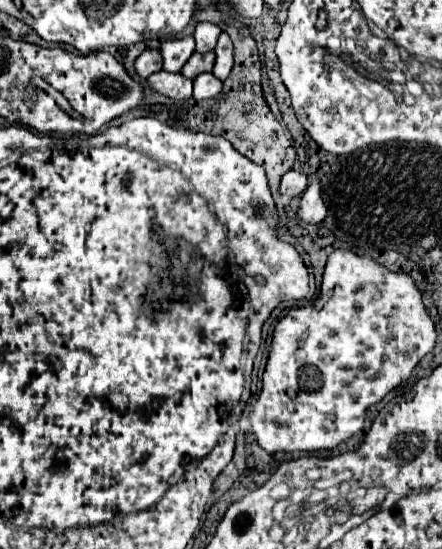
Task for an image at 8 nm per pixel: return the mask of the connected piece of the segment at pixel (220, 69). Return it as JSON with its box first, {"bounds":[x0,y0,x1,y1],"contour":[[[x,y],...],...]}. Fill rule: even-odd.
{"bounds":[212,32,234,80],"contour":[[[226,32],[220,34],[218,38],[218,44],[214,48],[216,52],[216,64],[214,64],[214,70],[212,74],[220,80],[226,80],[228,74],[232,72],[232,66],[234,66],[234,50],[232,50],[232,40]]]}

